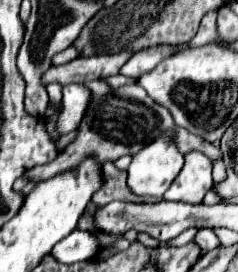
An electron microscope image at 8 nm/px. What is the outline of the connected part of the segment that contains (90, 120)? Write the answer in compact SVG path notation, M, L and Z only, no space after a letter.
M92 80L92 82L86 82L84 86L88 86L88 90L92 90L92 102L88 104L88 110L84 112L84 118L82 118L82 122L78 126L78 136L52 162L42 164L42 166L34 166L32 170L28 170L26 172L28 182L46 180L46 178L52 178L54 174L66 172L66 170L78 166L88 156L94 156L100 162L102 160L116 162L124 154L134 156L142 146L146 146L160 132L170 130L170 128L176 130L176 144L178 144L182 154L198 150L198 152L206 154L210 160L220 160L222 158L222 154L220 154L220 150L216 146L202 140L200 136L190 134L184 128L174 126L172 114L164 106L158 106L154 100L150 100L150 96L144 92L144 88L140 84L110 88L104 80Z

